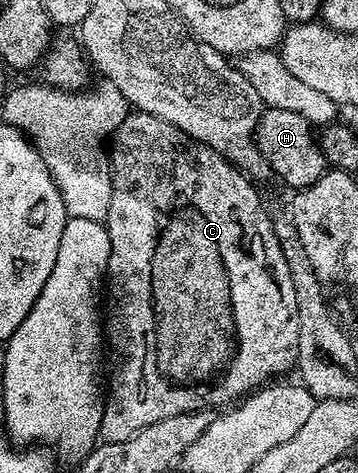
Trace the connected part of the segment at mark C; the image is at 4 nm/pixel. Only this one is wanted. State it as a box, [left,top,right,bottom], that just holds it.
[99,111,297,442]

